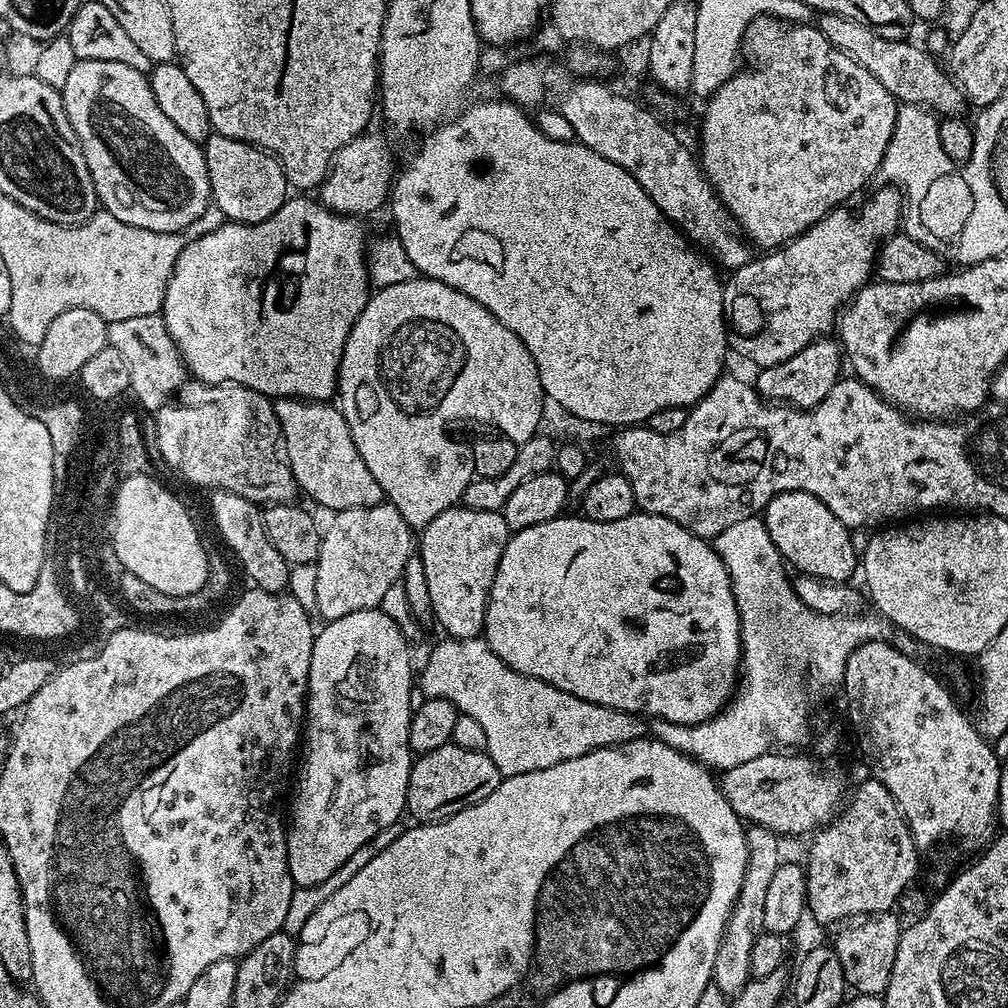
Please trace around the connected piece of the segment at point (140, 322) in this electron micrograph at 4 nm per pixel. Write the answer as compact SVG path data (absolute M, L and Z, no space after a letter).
M158 314L124 318L119 322L109 321L107 328L108 345L125 358L131 382L129 391L135 395L141 406L155 412L175 395L186 380L186 369L180 352L174 346L163 317Z

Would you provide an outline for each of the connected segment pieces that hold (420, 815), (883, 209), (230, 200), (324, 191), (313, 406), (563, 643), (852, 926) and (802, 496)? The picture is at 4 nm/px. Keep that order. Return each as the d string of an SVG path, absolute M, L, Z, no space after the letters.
M454 743L430 750L417 755L410 770L407 815L422 824L445 820L447 816L458 814L458 810L466 810L494 794L501 779L498 766L494 766L487 752L462 750L462 746Z
M883 186L861 208L848 208L852 206L841 206L834 208L825 214L818 222L814 222L814 226L810 226L801 234L796 236L786 244L780 245L779 248L773 248L765 251L763 254L757 255L748 261L741 268L735 269L731 273L732 276L727 277L724 284L724 323L728 325L728 335L730 337L730 348L733 353L737 352L740 356L745 356L748 360L753 360L756 366L760 368L769 368L778 362L782 362L786 358L794 358L794 354L798 354L798 350L802 350L806 346L810 346L810 342L827 337L828 332L837 327L838 317L842 309L851 301L852 297L869 283L874 276L874 265L876 262L876 254L880 251L881 244L890 236L897 235L898 229L901 227L904 218L904 198L899 188L895 186Z
M219 134L209 136L202 147L210 178L211 203L225 221L257 224L270 218L289 199L290 185L282 166L263 148Z
M361 134L346 142L346 146L338 150L328 167L328 176L318 189L318 199L331 212L364 218L367 212L376 212L383 204L385 207L389 199L398 164L392 161L392 156L388 153L388 144L382 137L368 135Z
M280 398L274 407L280 423L282 451L303 495L305 492L313 496L322 507L332 508L333 513L385 503L382 486L374 482L374 474L362 462L362 454L358 454L358 446L350 438L346 418L335 403Z
M639 510L631 512L626 518L618 518L618 522L594 522L580 514L561 514L550 522L515 533L502 554L502 562L498 562L496 577L488 595L482 636L490 650L498 654L506 666L518 670L518 674L538 678L550 686L558 686L558 690L566 690L566 694L574 694L574 698L582 698L598 706L679 724L701 724L718 715L731 700L742 668L738 606L734 602L730 574L722 558L718 558L715 547L705 537L694 535L670 518Z
M895 911L875 912L873 916L862 916L837 927L834 947L838 954L838 962L842 962L844 977L849 989L857 996L883 997L884 991L890 986L890 974L894 970L894 958L898 954L898 942L902 931L901 917Z
M783 492L778 494L767 504L762 513L762 519L770 538L774 542L780 555L784 557L789 565L792 564L797 569L797 573L806 576L816 576L819 580L832 580L836 584L851 581L852 571L858 568L858 550L852 544L853 533L814 494L805 492Z

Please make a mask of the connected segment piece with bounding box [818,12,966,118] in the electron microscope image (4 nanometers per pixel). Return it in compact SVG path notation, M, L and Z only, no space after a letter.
M821 12L818 27L826 42L830 42L839 52L854 58L858 66L870 70L886 90L896 97L900 104L918 104L931 110L937 117L960 116L966 108L964 92L947 71L936 65L937 57L927 47L908 44L907 39L891 40L882 38L873 25L864 20L846 18L842 14Z

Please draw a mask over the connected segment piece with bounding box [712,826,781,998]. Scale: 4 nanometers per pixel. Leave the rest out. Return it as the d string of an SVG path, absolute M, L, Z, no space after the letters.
M759 826L749 827L747 833L748 865L742 878L742 890L738 890L738 898L724 927L724 937L718 946L718 958L714 958L712 971L713 983L727 998L737 996L748 985L749 980L753 979L750 956L753 953L754 942L757 942L760 934L764 932L762 910L766 910L766 894L770 881L774 878L774 870L778 870L781 863L776 833Z

